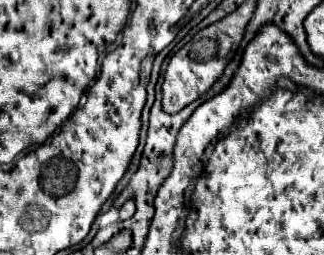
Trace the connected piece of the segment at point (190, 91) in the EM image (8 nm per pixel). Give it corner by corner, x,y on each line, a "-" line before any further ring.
187,47
179,49
167,65
161,89
163,109
167,113
179,113
211,89
211,61
197,63
189,57

